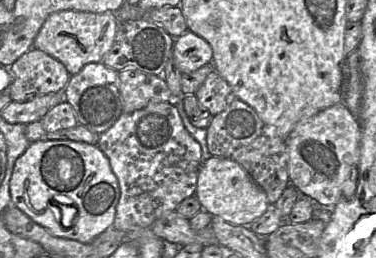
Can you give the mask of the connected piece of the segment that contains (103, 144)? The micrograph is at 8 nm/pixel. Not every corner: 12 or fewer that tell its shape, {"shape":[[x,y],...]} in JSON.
{"shape":[[176,105],[99,135],[113,228],[151,228],[195,195],[202,149]]}

